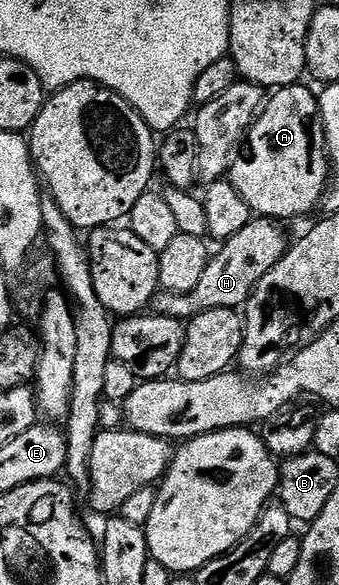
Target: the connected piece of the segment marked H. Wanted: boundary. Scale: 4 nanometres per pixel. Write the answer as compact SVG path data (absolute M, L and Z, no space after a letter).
M253 218L248 225L234 238L223 241L220 248L215 249L214 255L209 259L205 272L189 292L166 292L159 291L150 305L151 311L157 316L172 316L178 321L187 322L193 316L202 314L206 310L218 310L219 308L243 309L244 305L252 296L252 291L278 266L278 262L290 247L290 239L284 233L283 223L267 218Z

